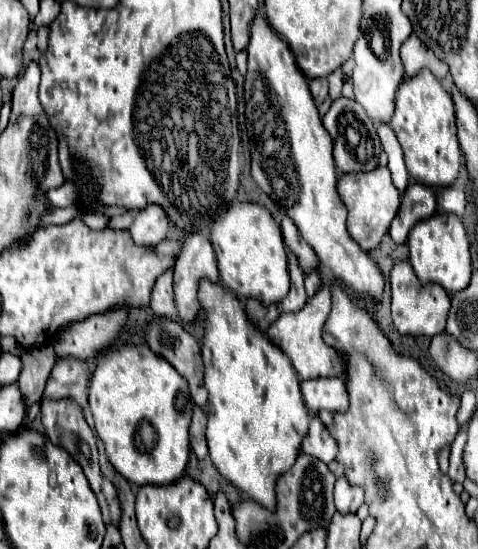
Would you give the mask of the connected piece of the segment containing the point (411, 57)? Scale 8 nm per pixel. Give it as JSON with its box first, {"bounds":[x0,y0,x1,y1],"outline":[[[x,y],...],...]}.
{"bounds":[401,35,447,81],"outline":[[[411,35],[403,43],[401,59],[405,65],[407,77],[415,77],[421,69],[429,69],[439,81],[443,81],[447,77],[447,63],[443,63],[441,59],[435,59],[435,55],[431,55],[431,51],[427,51],[427,47],[419,41],[417,35]]]}

